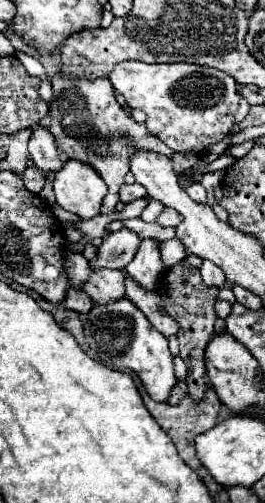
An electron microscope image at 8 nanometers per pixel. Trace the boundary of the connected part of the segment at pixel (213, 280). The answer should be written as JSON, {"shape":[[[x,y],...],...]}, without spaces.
{"shape":[[[203,260],[199,272],[201,272],[203,282],[205,282],[207,286],[223,286],[223,284],[225,284],[225,272],[221,270],[221,266],[217,266],[217,264],[213,264],[213,262],[205,262],[205,260]]]}

